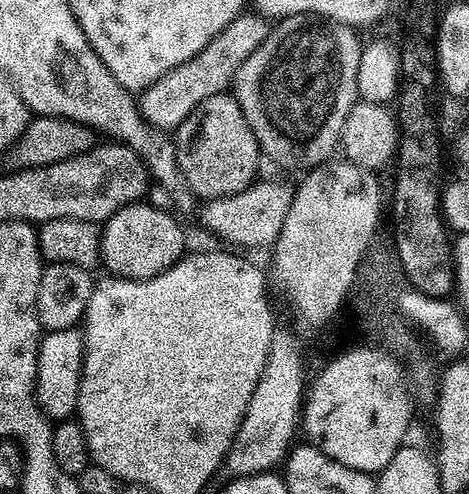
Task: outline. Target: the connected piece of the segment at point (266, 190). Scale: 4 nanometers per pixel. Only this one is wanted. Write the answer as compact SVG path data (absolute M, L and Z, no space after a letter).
M269 179L266 183L262 181L254 182L247 189L243 189L234 195L224 195L222 199L211 199L200 204L201 207L201 223L213 235L218 235L222 239L222 244L232 245L237 249L245 249L241 247L265 247L272 248L276 243L279 233L283 229L283 221L287 217L287 213L291 209L291 201L295 190L294 184L291 182L284 183L281 179Z

